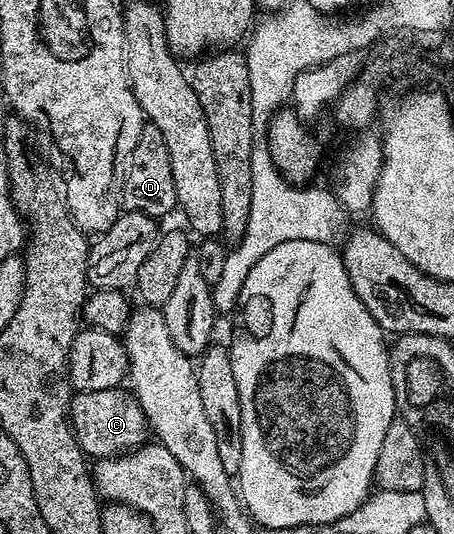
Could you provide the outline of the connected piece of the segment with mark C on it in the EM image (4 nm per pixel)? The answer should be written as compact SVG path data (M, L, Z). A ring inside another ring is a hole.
M122 387L75 392L69 405L69 419L81 450L91 458L122 456L124 452L133 452L149 436L147 419L137 398Z

